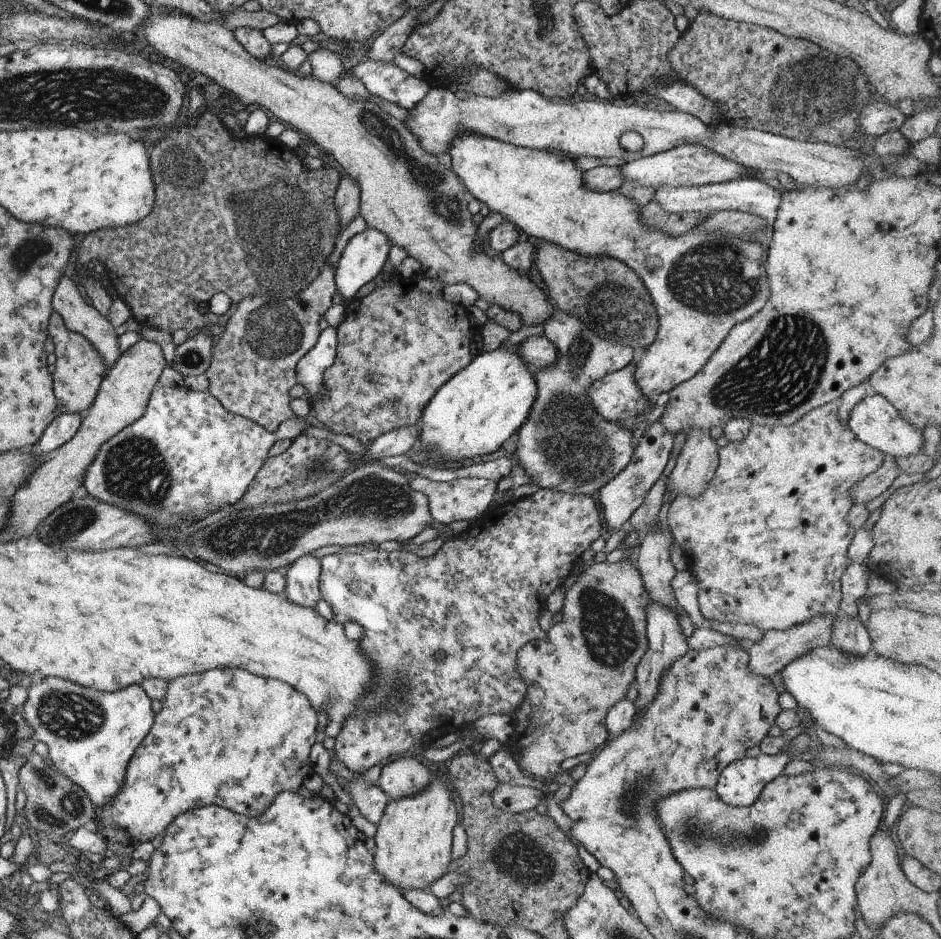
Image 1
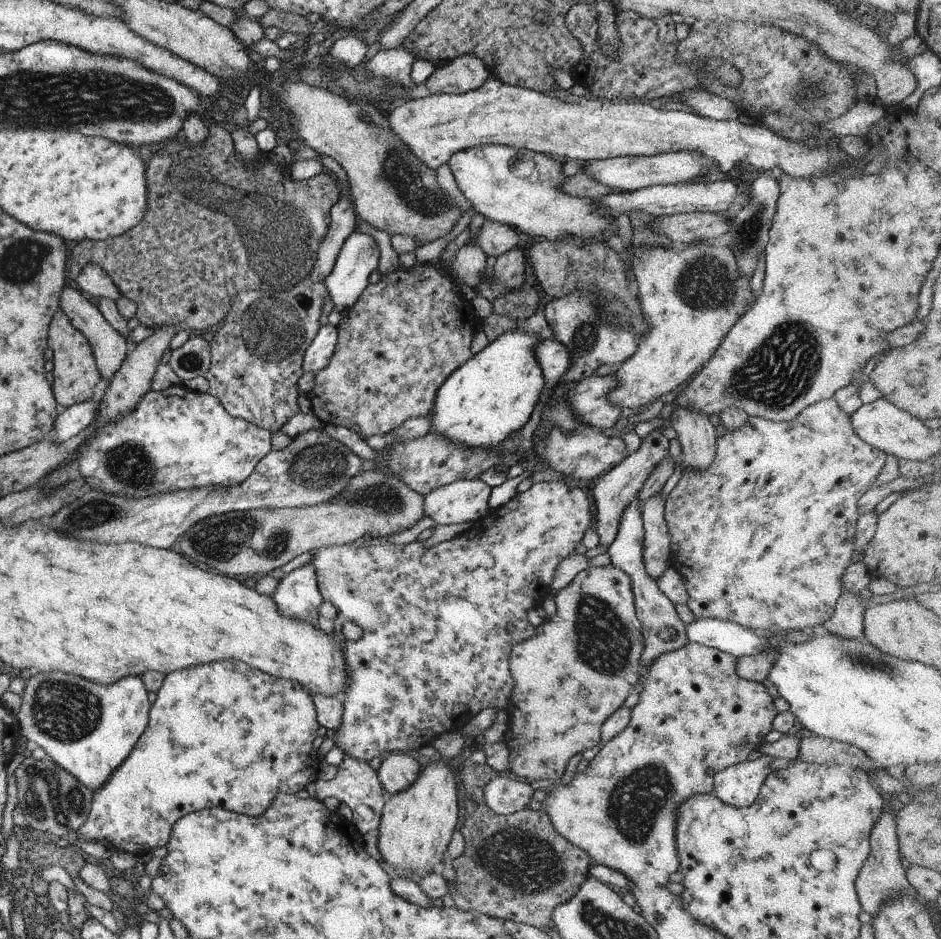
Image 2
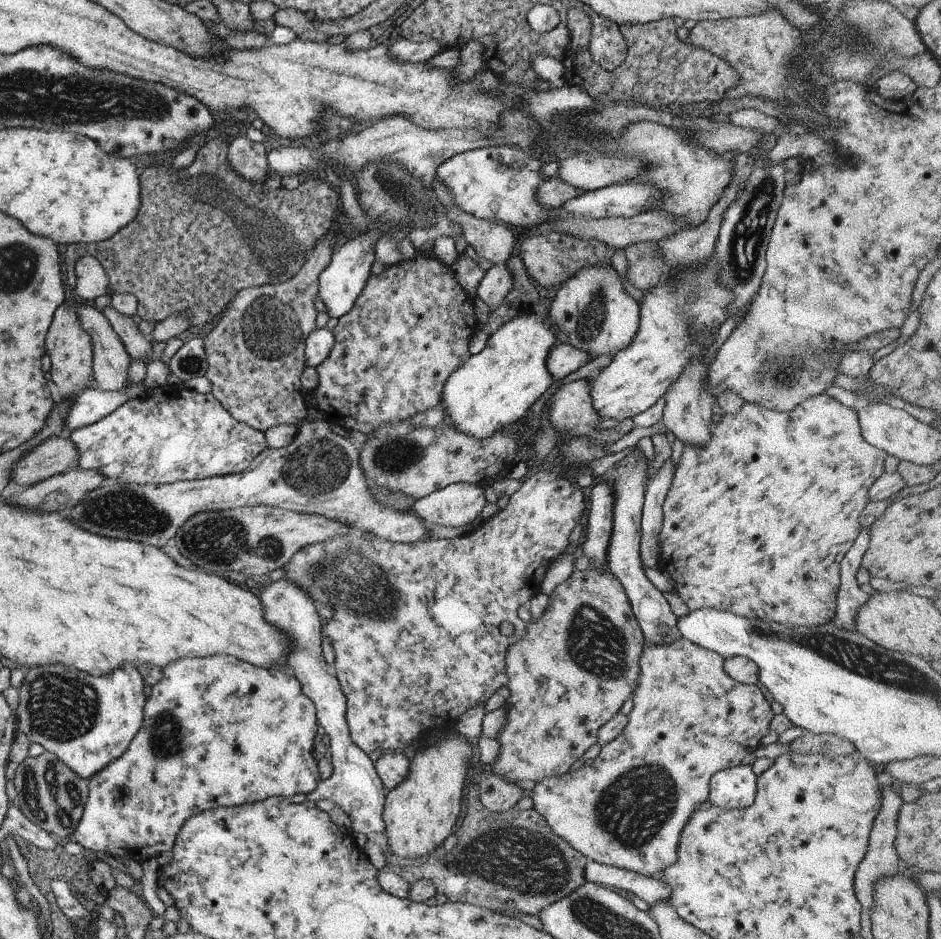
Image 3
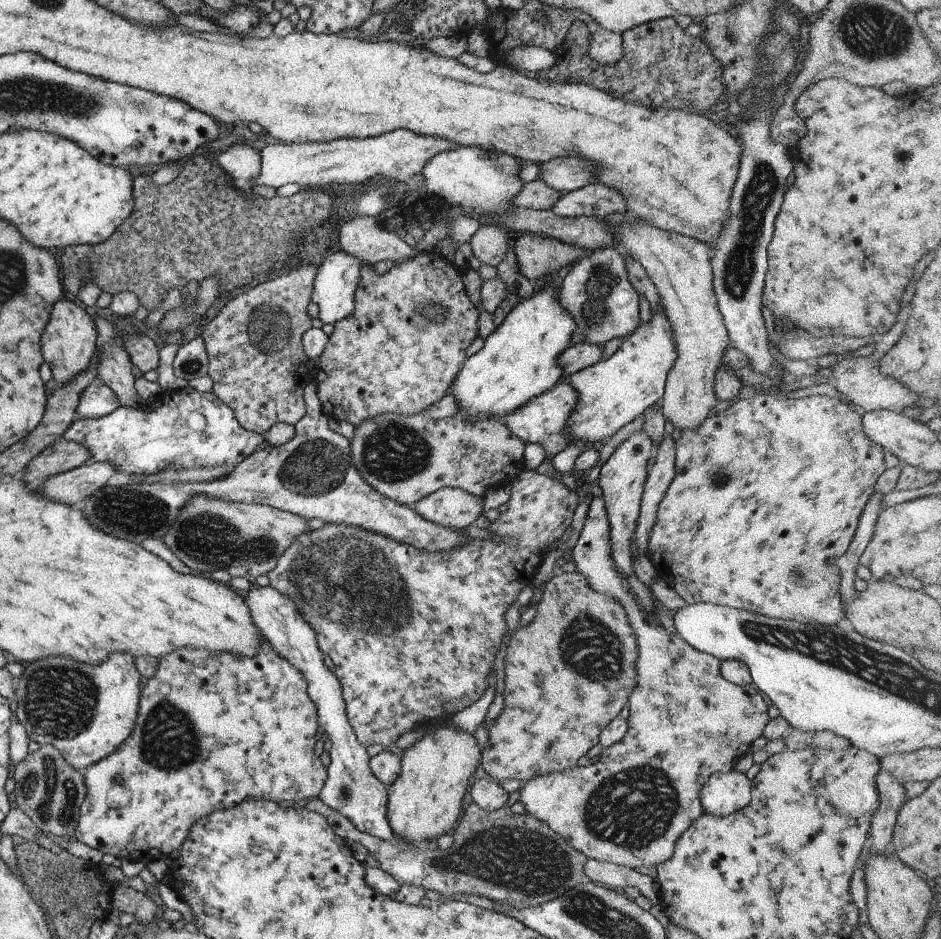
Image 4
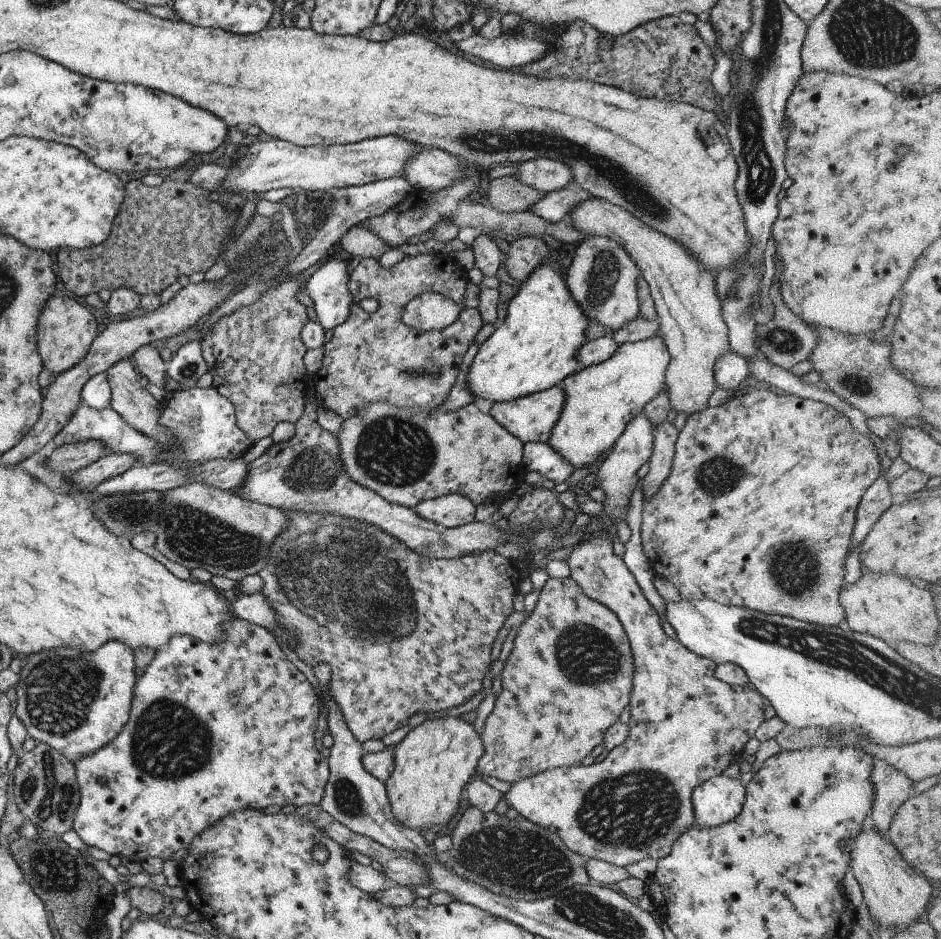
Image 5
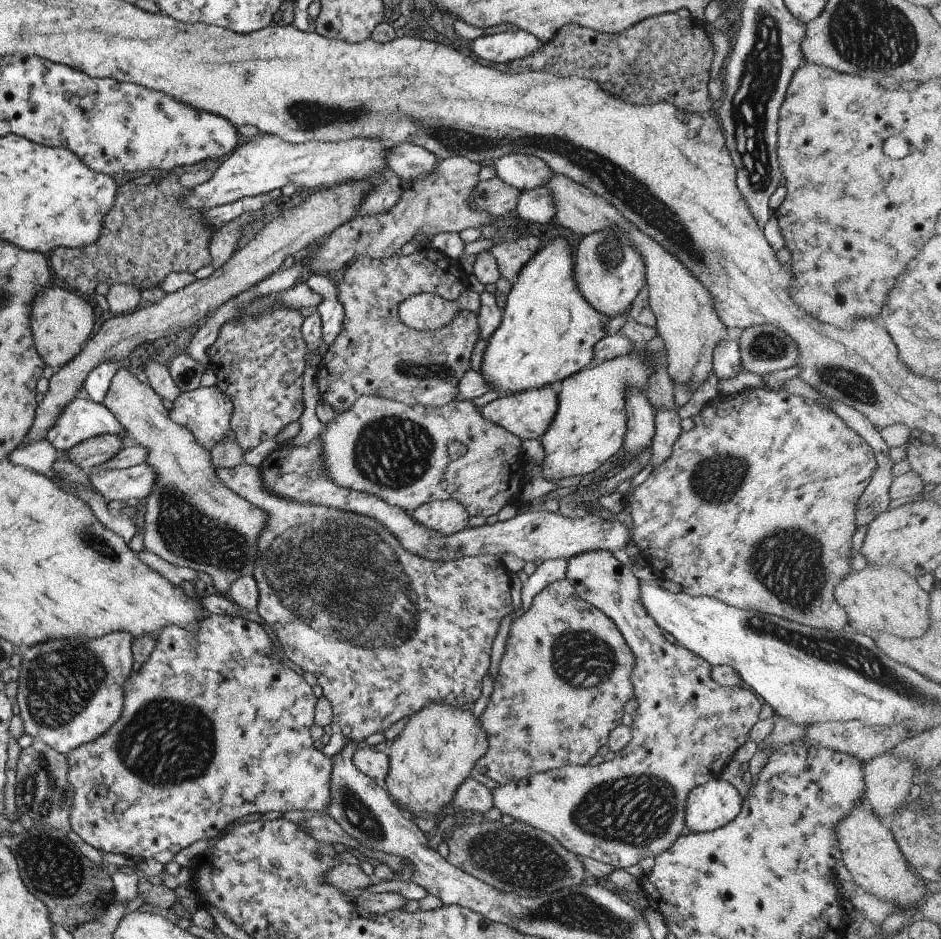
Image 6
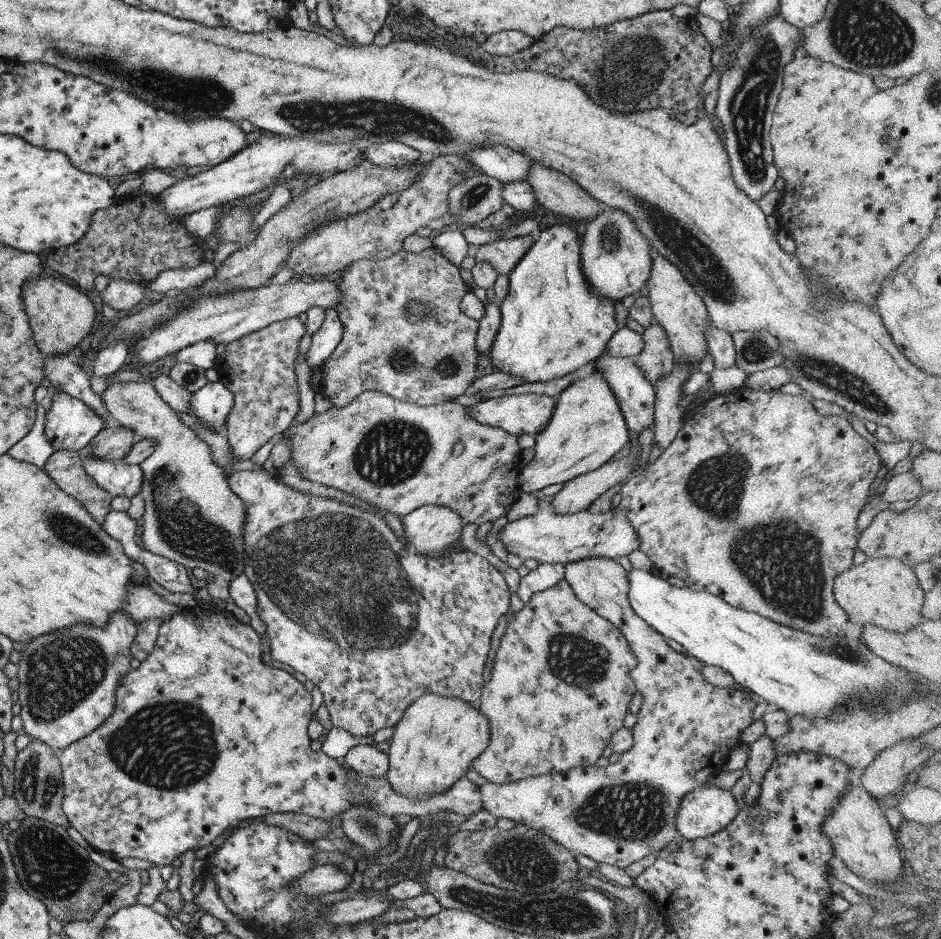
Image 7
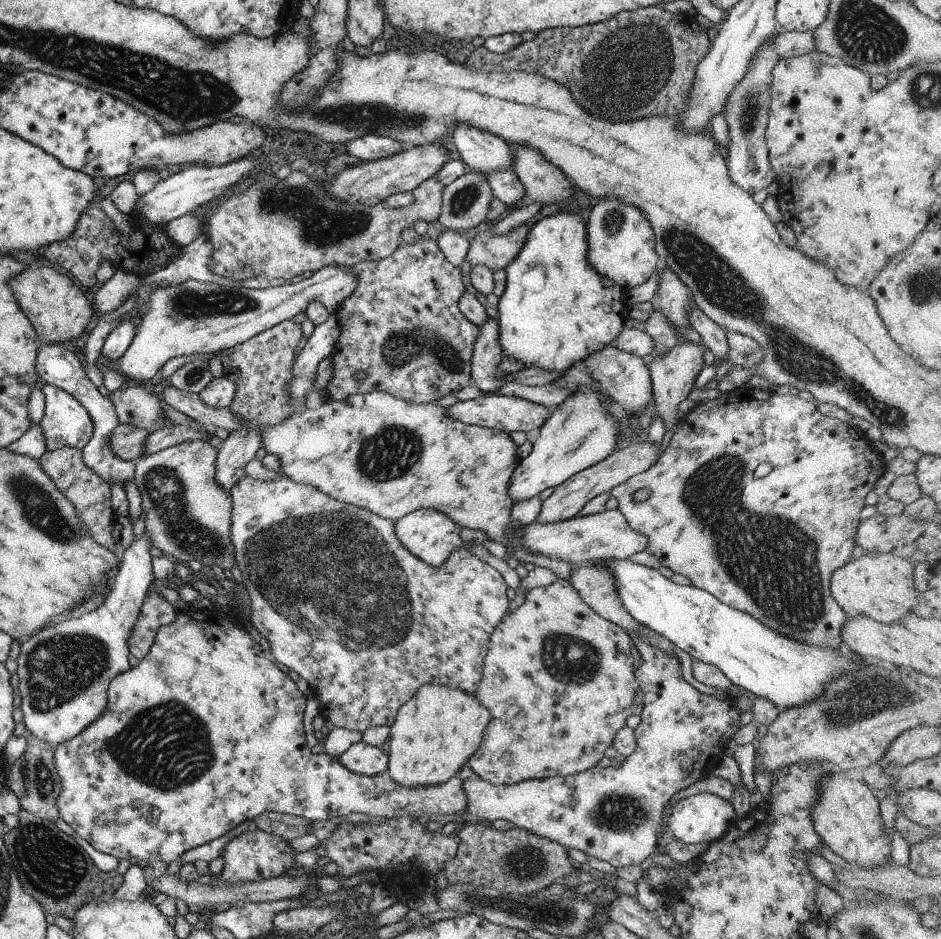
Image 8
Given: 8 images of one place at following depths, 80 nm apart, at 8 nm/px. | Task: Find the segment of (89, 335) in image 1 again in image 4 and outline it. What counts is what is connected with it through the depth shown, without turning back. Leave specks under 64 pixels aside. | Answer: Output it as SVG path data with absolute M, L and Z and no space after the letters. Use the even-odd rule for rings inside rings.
M89 316L95 324L97 330L97 342L95 351L97 352L97 379L99 379L111 392L117 396L117 402L121 408L139 408L147 402L141 402L141 398L136 394L133 384L133 366L128 354L121 346L119 338L115 336L115 328L99 318L99 316Z

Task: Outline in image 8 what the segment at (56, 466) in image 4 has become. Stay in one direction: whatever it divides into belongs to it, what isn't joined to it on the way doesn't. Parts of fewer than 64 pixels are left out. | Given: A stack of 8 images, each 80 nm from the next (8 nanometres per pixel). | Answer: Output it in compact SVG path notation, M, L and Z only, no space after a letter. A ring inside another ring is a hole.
M118 425L109 436L109 448L120 460L135 462L143 457L143 446L149 432L132 425Z

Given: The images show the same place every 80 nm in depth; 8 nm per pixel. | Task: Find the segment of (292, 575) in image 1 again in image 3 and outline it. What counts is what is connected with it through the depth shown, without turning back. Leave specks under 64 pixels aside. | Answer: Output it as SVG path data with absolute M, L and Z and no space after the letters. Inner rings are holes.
M279 579L262 587L257 591L257 596L265 608L264 619L280 628L292 640L294 648L283 662L299 681L304 695L314 704L318 726L328 736L326 757L332 764L332 773L328 778L319 780L315 788L306 794L305 801L332 800L349 817L349 830L353 834L361 832L367 836L373 832L383 832L381 814L387 790L369 757L349 738L345 722L345 697L332 668L327 666L321 654L320 622L314 600L303 587L289 579Z

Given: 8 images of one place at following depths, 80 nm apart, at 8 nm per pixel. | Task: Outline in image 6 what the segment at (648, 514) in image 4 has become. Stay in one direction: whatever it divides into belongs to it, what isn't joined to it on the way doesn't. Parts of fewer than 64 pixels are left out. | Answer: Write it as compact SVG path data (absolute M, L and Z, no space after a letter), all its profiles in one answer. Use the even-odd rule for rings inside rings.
M655 410L654 414L654 434L651 438L651 456L649 458L649 463L655 466L663 464L665 458L671 452L671 446L677 440L678 435L681 433L681 428L679 426L678 414L673 410Z

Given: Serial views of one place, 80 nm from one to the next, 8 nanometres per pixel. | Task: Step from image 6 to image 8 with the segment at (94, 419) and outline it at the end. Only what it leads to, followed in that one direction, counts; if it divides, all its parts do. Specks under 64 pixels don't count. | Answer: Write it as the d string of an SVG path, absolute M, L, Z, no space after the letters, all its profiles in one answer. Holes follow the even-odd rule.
M45 384L41 388L45 410L38 426L44 438L44 451L70 447L83 449L93 431L93 424L77 400L67 392Z

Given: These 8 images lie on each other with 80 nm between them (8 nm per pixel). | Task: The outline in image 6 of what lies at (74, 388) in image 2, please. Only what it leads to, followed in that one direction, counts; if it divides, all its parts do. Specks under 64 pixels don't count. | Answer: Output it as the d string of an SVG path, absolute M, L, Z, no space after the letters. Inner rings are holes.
M51 285L35 292L29 308L29 326L37 354L41 356L44 366L55 371L80 352L81 344L93 330L95 316L93 308L79 294L71 294L62 285L49 287Z

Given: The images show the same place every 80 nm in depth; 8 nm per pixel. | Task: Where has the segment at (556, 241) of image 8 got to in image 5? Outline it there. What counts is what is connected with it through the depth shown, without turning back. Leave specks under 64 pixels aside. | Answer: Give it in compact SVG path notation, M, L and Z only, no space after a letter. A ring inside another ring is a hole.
M554 257L539 264L507 304L505 318L478 348L465 376L467 390L489 402L509 402L552 388L580 368L575 352L587 342L581 306L569 294Z

